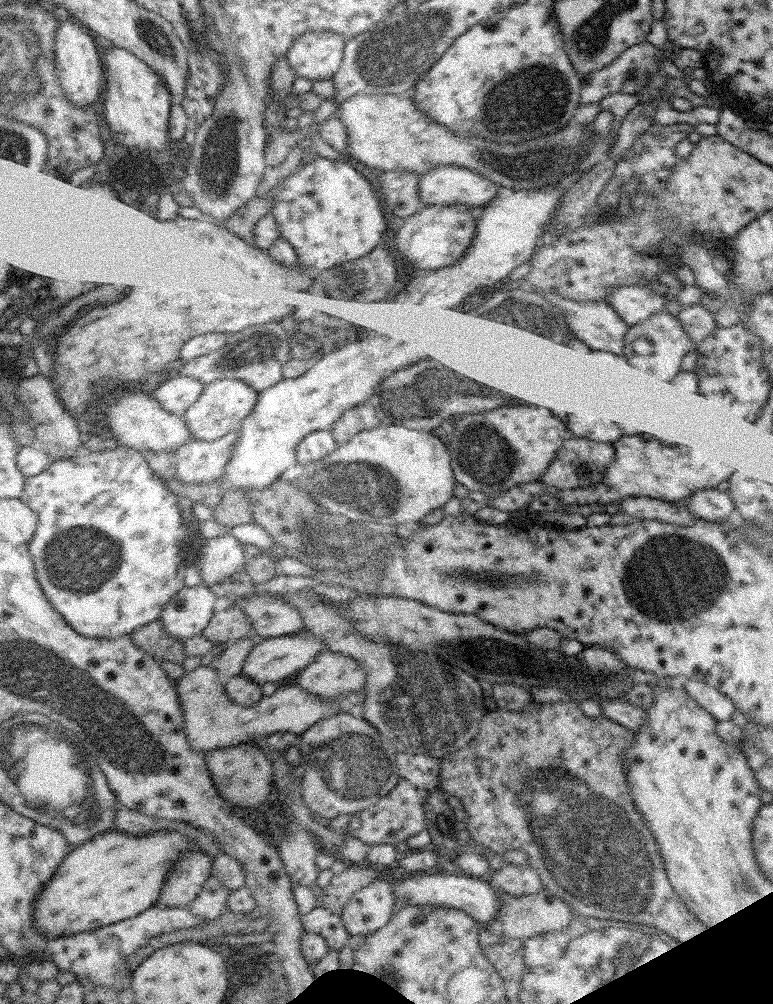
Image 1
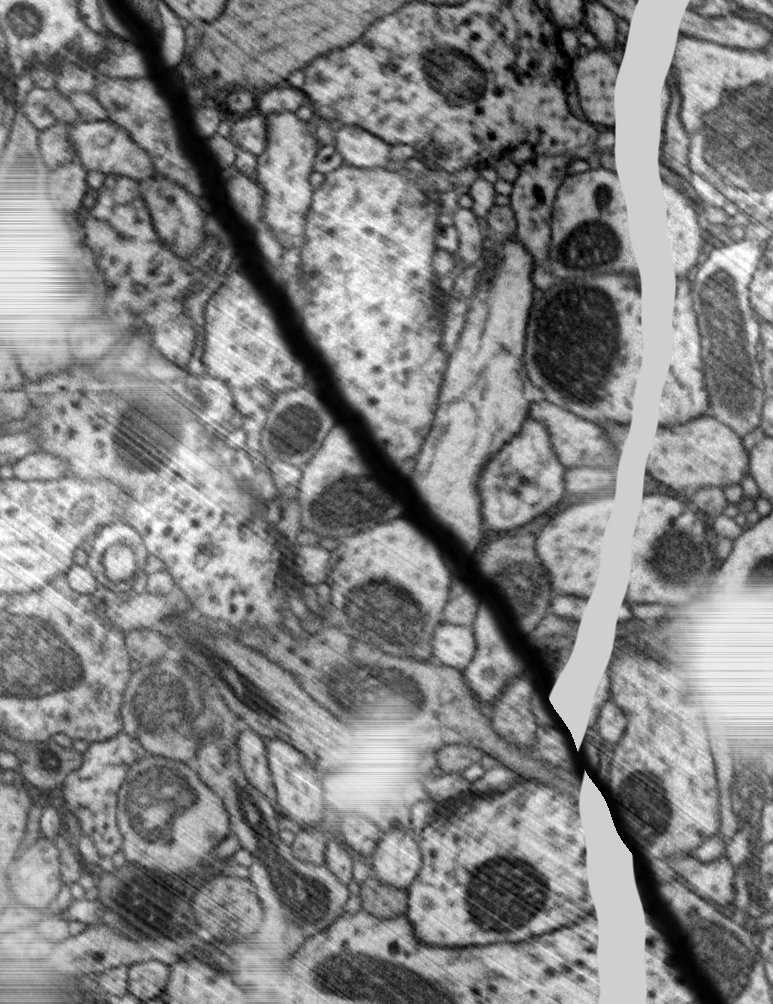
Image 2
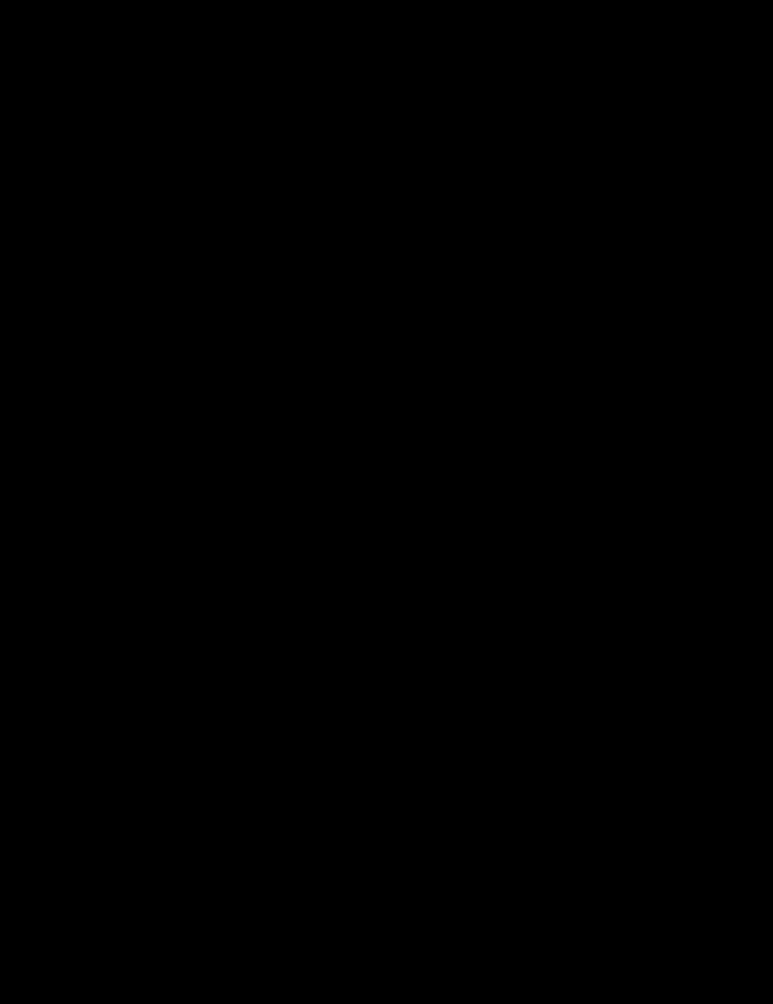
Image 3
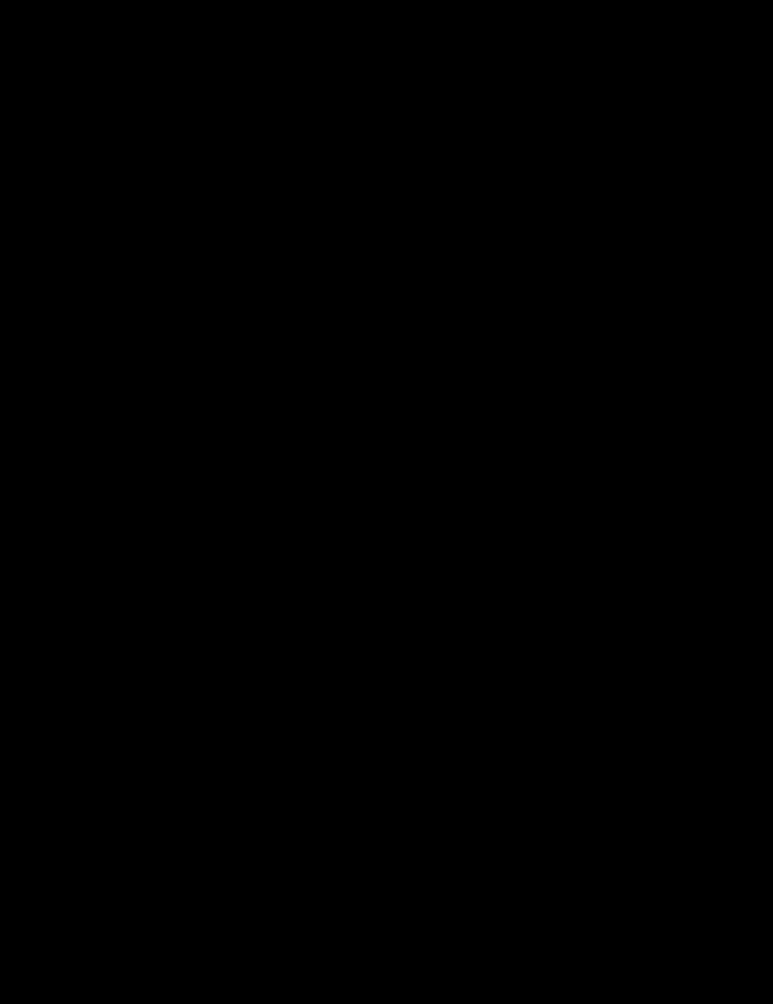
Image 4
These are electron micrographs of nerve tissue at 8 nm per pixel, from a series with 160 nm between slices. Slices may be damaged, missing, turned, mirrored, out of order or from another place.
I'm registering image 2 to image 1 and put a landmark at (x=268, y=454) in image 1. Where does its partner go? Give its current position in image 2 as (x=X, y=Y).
(x=485, y=689)

